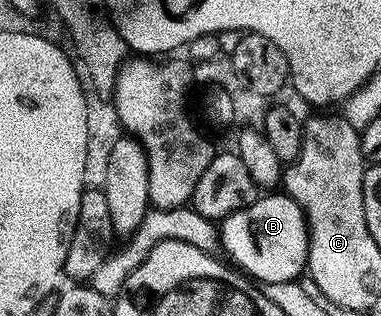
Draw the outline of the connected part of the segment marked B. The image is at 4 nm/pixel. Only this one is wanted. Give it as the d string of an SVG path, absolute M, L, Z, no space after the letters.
M268 194L264 197L257 199L250 207L228 216L221 223L221 249L226 250L234 260L232 262L246 276L261 285L297 283L308 267L307 216L286 194Z

